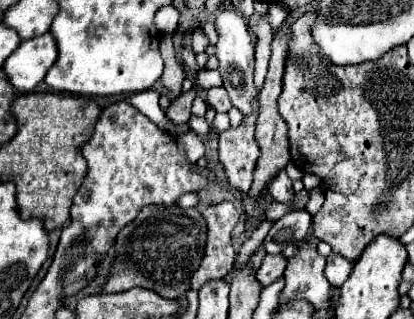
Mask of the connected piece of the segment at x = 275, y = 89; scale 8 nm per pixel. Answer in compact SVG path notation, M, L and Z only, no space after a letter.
M293 19L285 21L283 27L275 33L275 39L271 43L271 61L269 61L269 73L267 73L267 79L265 79L265 85L259 93L259 103L261 103L261 115L257 119L257 129L255 129L255 139L261 147L261 157L257 161L257 171L255 171L255 179L253 179L253 185L251 185L251 199L259 199L261 191L267 187L269 179L279 171L283 169L291 159L289 159L289 143L287 143L287 125L285 121L281 119L279 115L279 105L277 105L277 99L283 91L283 75L285 75L285 63L287 63L287 55L289 55L289 39L291 39L291 25L293 25Z

